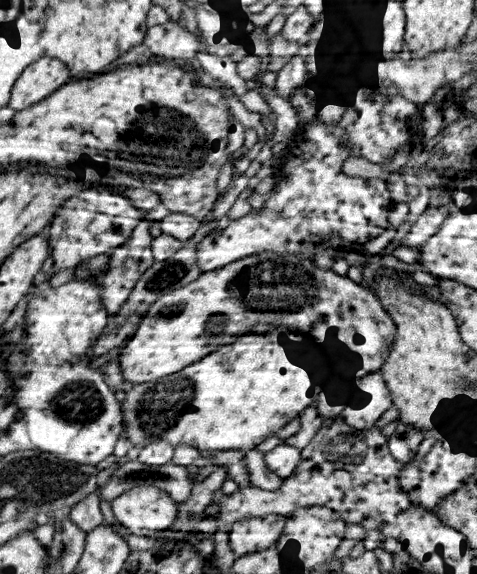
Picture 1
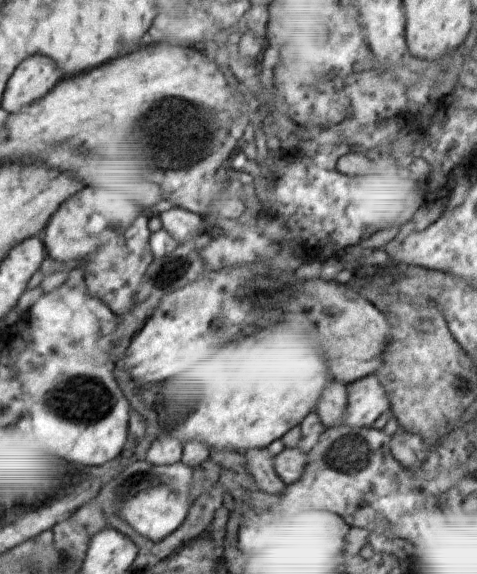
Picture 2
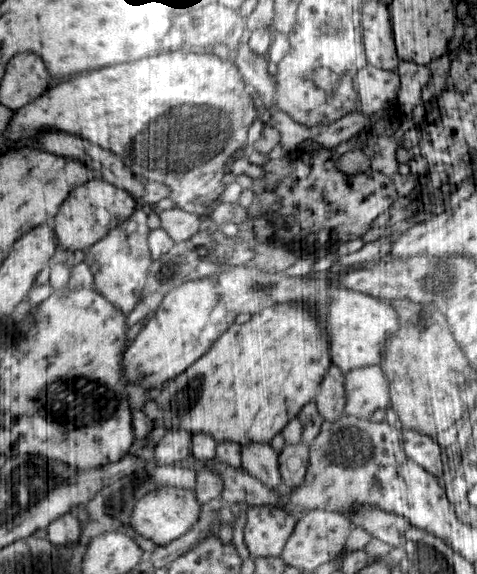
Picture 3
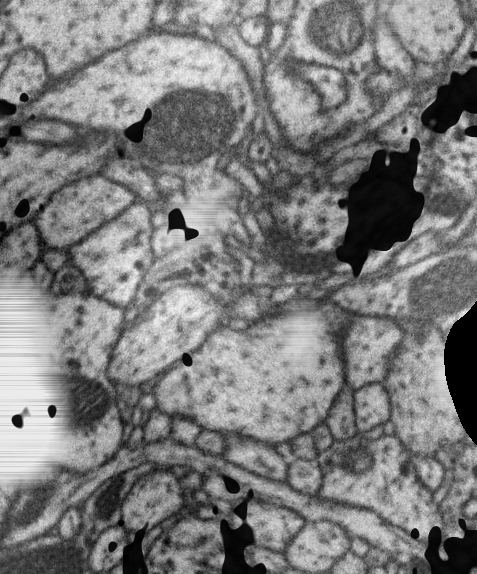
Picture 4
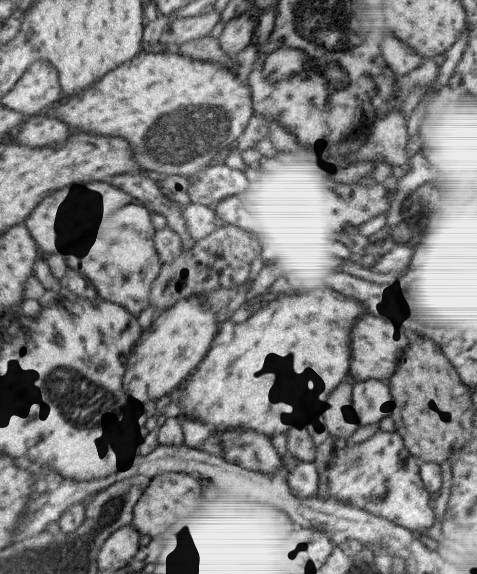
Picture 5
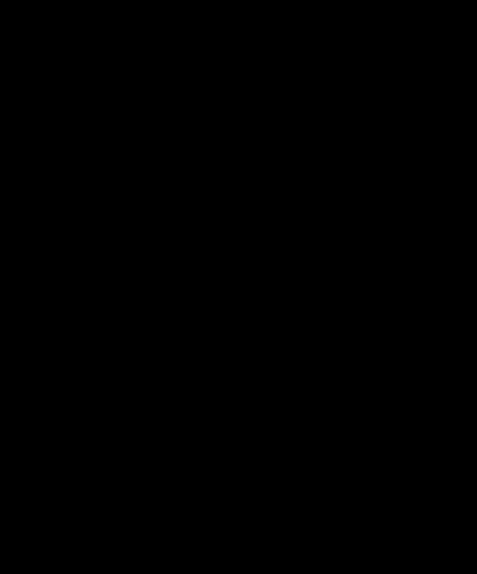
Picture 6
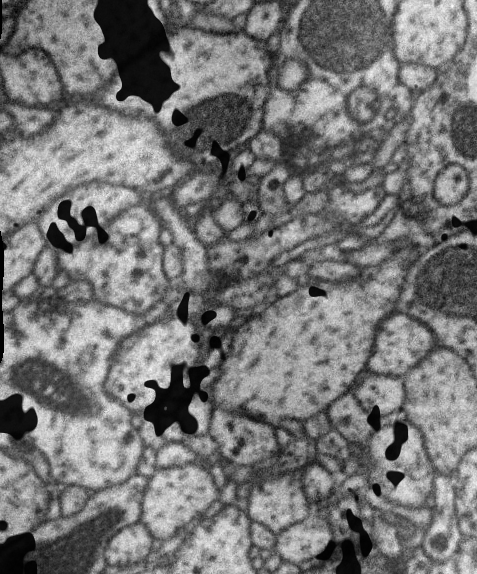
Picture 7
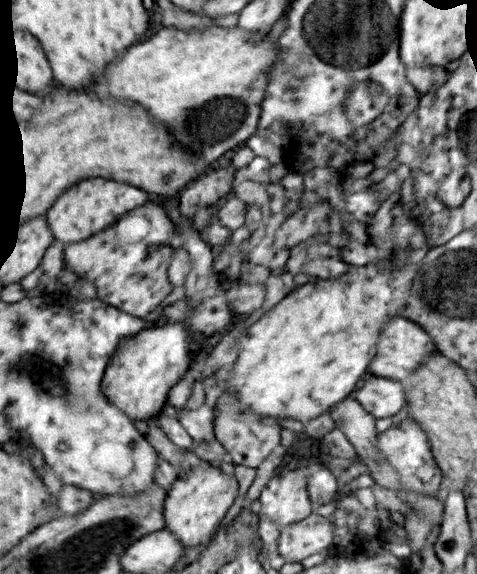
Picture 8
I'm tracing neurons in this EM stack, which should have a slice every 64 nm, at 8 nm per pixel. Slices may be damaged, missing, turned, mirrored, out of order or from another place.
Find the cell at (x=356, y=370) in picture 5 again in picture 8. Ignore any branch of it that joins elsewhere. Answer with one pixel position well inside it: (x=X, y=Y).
(x=407, y=346)

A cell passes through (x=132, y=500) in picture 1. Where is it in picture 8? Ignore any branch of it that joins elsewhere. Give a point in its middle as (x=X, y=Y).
(x=204, y=496)

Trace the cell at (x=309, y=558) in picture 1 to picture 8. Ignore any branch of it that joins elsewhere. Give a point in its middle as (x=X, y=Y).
(x=296, y=542)

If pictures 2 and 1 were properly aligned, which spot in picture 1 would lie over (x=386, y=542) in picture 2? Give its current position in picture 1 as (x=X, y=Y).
(x=379, y=540)

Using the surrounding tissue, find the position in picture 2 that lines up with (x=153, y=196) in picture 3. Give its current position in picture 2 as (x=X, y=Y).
(x=154, y=198)

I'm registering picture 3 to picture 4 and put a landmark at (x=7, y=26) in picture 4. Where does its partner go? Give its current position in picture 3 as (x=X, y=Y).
(x=5, y=29)

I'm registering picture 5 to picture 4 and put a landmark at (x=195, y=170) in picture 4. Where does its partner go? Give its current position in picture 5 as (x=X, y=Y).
(x=190, y=171)

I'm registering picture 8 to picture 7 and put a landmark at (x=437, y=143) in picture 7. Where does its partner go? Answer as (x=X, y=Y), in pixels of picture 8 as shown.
(x=442, y=143)

